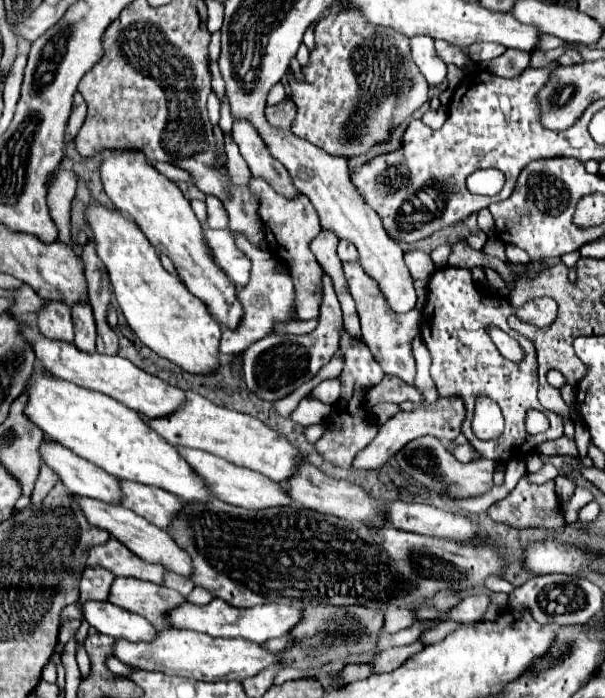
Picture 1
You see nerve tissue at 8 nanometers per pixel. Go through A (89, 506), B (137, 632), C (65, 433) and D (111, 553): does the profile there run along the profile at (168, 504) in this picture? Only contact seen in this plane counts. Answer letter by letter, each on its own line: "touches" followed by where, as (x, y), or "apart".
A: touches (142, 517)
B: apart
C: touches (154, 486)
D: apart

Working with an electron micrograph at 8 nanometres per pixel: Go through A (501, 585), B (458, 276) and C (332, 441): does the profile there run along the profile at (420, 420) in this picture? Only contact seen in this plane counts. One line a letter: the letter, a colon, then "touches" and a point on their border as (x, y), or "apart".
A: apart
B: touches (464, 406)
C: touches (364, 447)

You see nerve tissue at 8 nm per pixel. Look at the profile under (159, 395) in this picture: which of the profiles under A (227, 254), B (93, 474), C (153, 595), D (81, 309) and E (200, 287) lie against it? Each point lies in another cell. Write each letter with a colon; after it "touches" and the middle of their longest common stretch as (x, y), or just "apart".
A: apart
B: apart
C: apart
D: touches (82, 350)
E: apart

